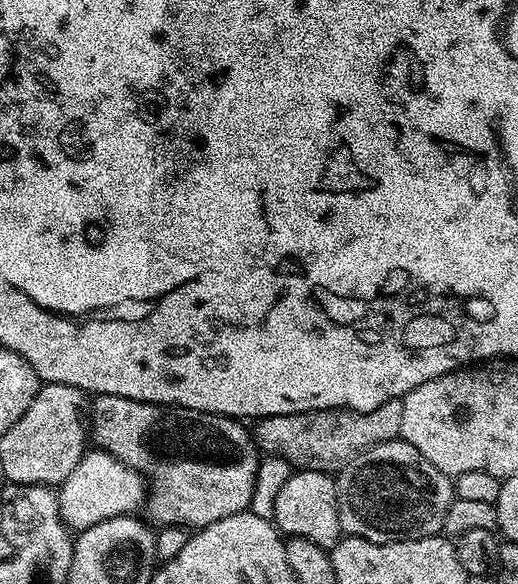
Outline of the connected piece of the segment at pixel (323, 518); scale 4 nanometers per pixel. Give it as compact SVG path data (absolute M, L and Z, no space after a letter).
M293 471L278 491L273 514L277 529L288 538L301 536L330 550L342 535L338 522L336 482L326 472Z

